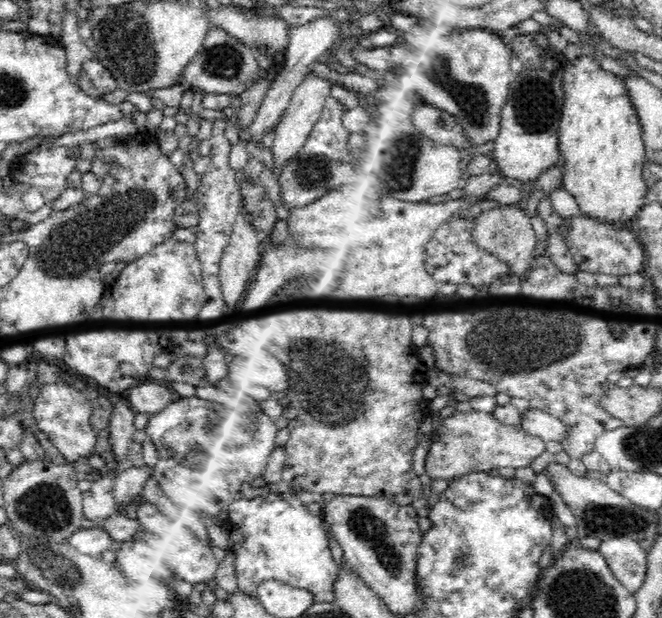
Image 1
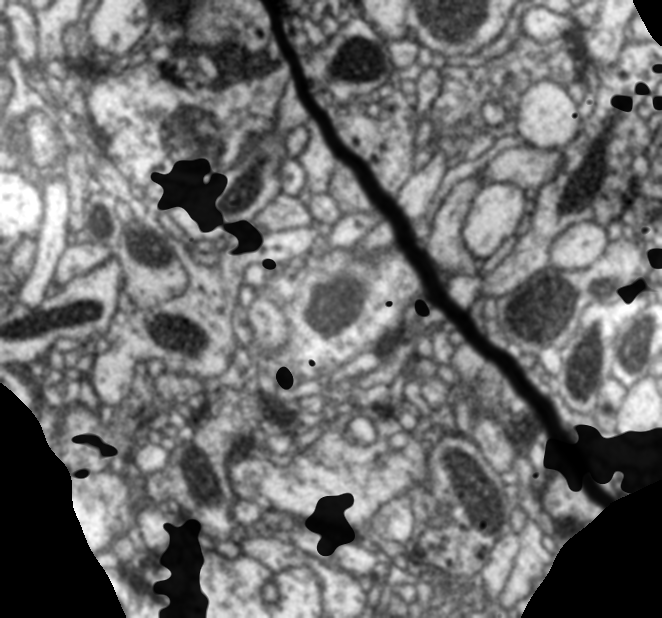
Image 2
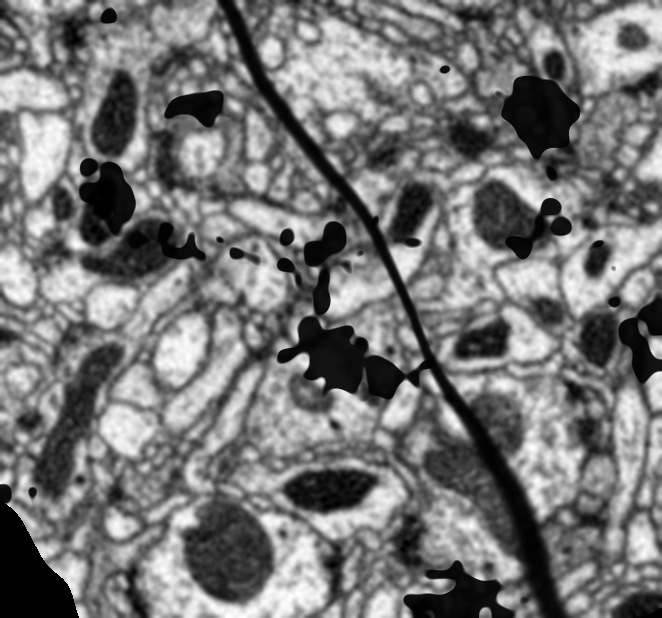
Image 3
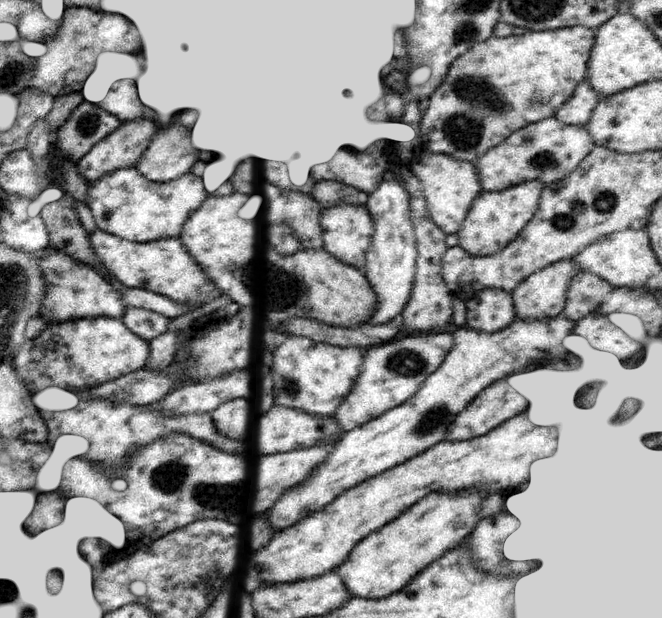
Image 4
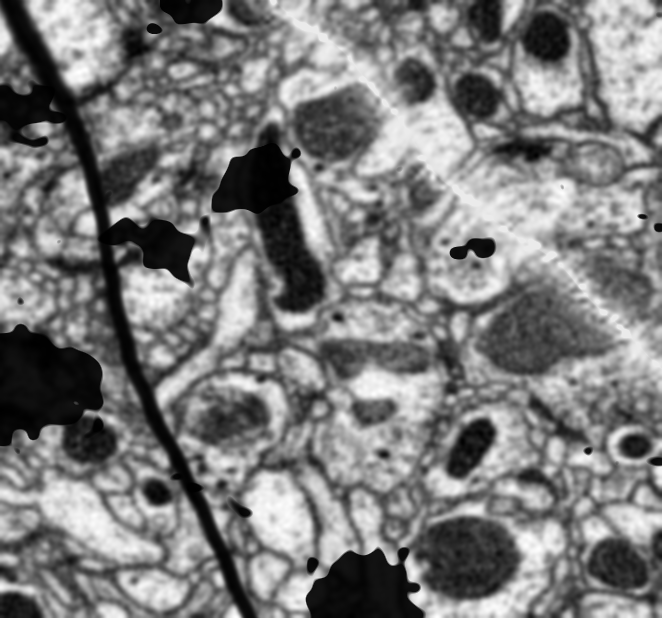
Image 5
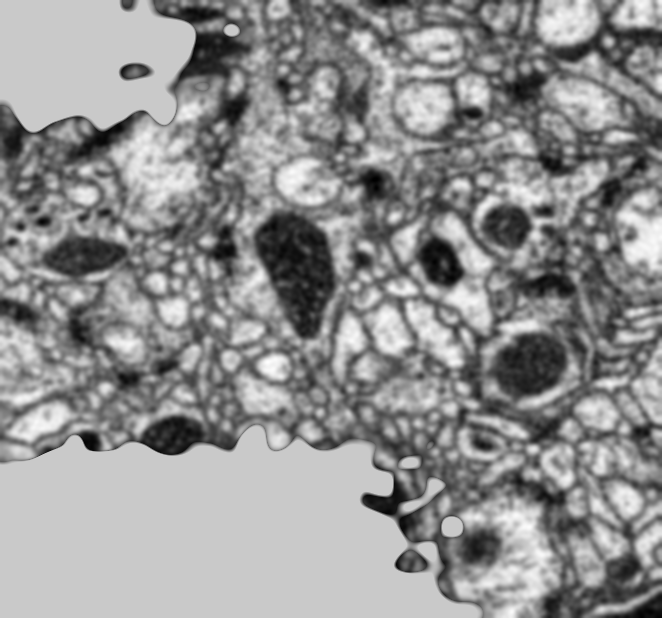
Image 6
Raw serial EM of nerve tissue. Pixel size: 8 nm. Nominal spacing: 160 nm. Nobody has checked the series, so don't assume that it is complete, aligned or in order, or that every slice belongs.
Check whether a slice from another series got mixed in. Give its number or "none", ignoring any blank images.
4

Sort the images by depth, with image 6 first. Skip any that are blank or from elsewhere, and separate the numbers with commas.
6, 2, 3, 5, 1

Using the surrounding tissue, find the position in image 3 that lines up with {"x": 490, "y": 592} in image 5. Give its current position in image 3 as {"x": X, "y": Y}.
{"x": 209, "y": 589}

